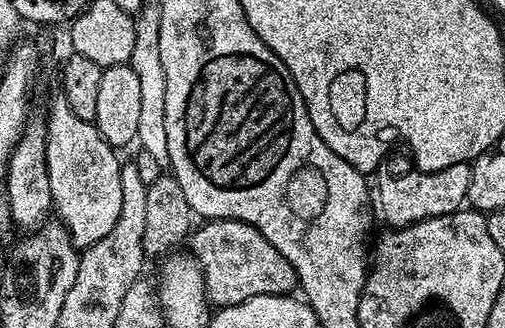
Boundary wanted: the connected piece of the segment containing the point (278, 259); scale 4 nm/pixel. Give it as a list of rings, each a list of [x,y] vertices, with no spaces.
[[[212,218],[202,225],[199,231],[196,229],[190,235],[189,250],[201,268],[207,301],[212,307],[241,304],[241,300],[253,296],[290,295],[294,291],[291,289],[299,286],[293,264],[289,264],[289,260],[285,260],[285,256],[281,256],[281,252],[277,252],[261,232],[257,232],[257,228],[232,218]]]

